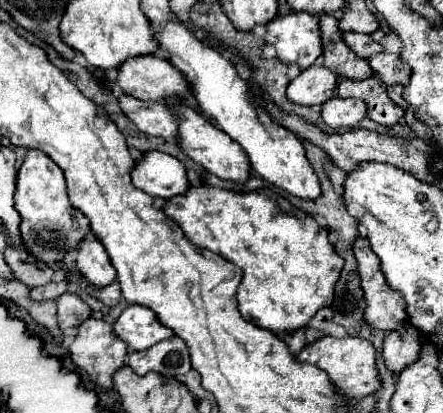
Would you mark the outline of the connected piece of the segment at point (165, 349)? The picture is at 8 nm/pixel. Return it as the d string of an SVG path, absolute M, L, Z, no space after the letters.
M178 335L166 341L160 341L146 351L132 353L128 359L128 365L138 375L156 371L156 373L162 373L164 377L178 377L192 369L188 345Z

